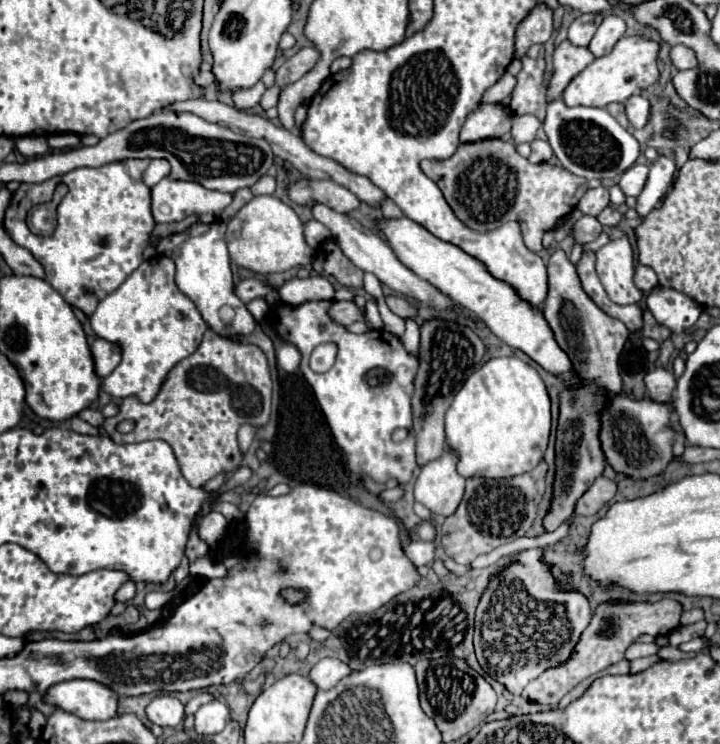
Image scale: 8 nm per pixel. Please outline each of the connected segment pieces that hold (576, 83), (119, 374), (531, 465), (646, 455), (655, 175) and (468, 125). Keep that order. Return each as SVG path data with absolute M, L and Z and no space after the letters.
M639 35L621 37L613 51L605 57L595 59L587 69L583 69L563 91L563 101L569 107L585 105L585 107L605 107L613 101L627 101L635 91L643 91L659 79L657 57L659 57L659 43L651 39L643 39Z
M153 257L151 261L143 261L135 269L135 273L131 273L127 277L127 281L117 291L113 291L111 295L107 295L105 299L99 301L95 313L91 315L93 331L101 339L117 343L121 347L121 351L123 351L121 363L115 367L115 371L111 375L107 375L101 381L103 389L109 395L113 395L115 399L123 399L123 397L135 395L143 403L153 401L153 397L157 395L161 383L165 381L165 377L169 373L169 369L175 363L179 363L181 359L189 357L199 347L199 343L203 339L203 333L207 331L207 323L201 317L199 309L195 307L195 303L187 295L183 295L177 289L173 277L175 277L175 265L173 265L171 259L167 259L167 257Z
M499 357L483 363L463 383L445 413L447 445L459 457L459 475L503 479L535 469L549 441L549 407L545 383L533 367L517 357Z
M625 393L617 395L611 405L601 413L601 445L607 463L633 479L651 477L663 473L663 469L673 461L671 443L675 441L675 431L671 429L673 409L667 403L655 403L651 399L633 401Z
M661 155L653 161L649 179L637 197L637 213L641 217L647 217L649 211L653 211L657 203L661 203L661 199L673 185L673 175L675 175L675 163L671 157Z
M479 105L461 127L461 143L499 139L511 131L511 109L505 105Z

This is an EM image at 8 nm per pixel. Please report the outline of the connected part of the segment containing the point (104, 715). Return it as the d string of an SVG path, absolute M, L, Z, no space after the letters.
M71 679L57 683L45 695L51 705L81 719L111 719L117 715L119 695L101 683L89 679Z

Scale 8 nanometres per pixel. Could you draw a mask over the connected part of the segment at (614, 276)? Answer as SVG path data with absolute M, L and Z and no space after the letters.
M627 237L613 239L597 251L597 275L613 303L629 305L643 299L643 291L635 285L633 273L633 247Z

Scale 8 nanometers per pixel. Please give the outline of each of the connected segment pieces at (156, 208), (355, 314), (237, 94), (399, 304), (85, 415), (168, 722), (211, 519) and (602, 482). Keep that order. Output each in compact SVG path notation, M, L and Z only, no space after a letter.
M169 177L161 179L155 187L151 187L151 209L153 209L153 219L155 223L173 223L173 221L181 221L191 213L197 213L203 223L213 223L219 219L221 209L225 209L231 203L231 195L229 193L221 193L221 191L209 191L205 187L201 187L199 183L191 183L191 181L173 181Z
M331 301L331 307L327 313L331 321L339 325L351 325L353 321L365 321L363 311L351 301Z
M263 81L255 83L255 85L253 85L253 87L249 87L249 89L235 89L235 91L233 91L235 107L237 107L237 109L241 109L241 111L253 109L253 107L259 103L259 99L261 99L261 95L263 95L263 91L265 91Z
M387 297L385 301L387 301L389 309L391 309L393 313L397 313L399 317L403 317L403 319L415 315L415 309L413 309L405 299L401 299L401 297Z
M91 407L85 409L85 411L81 411L79 417L81 417L83 421L87 421L89 425L93 425L93 427L101 427L101 425L103 425L103 419L105 419L99 409L91 409Z
M173 695L153 697L153 701L145 707L145 715L159 727L177 727L185 717L183 703Z
M211 511L199 523L199 537L207 541L209 547L213 547L221 539L225 527L227 527L227 519L219 511Z
M597 477L595 483L587 489L587 493L577 503L577 515L595 515L601 511L617 493L617 483L607 477Z

